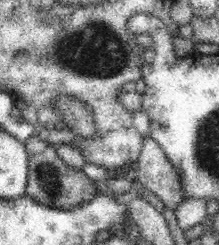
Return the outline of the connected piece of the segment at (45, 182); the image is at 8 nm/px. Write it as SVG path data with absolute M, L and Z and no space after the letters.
M39 136L26 139L25 149L28 157L28 178L26 179L26 195L37 203L57 209L73 209L75 206L89 203L95 195L101 193L97 190L96 180L90 180L83 170L71 168L57 155L56 146L47 143Z

